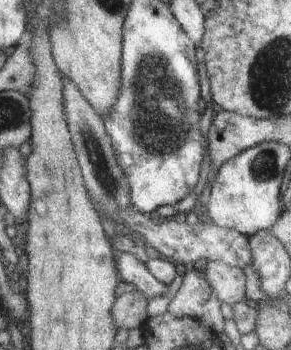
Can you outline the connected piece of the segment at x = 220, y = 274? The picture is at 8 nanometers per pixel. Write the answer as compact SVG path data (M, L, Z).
M209 261L204 274L221 303L235 305L245 298L243 269L221 261Z

